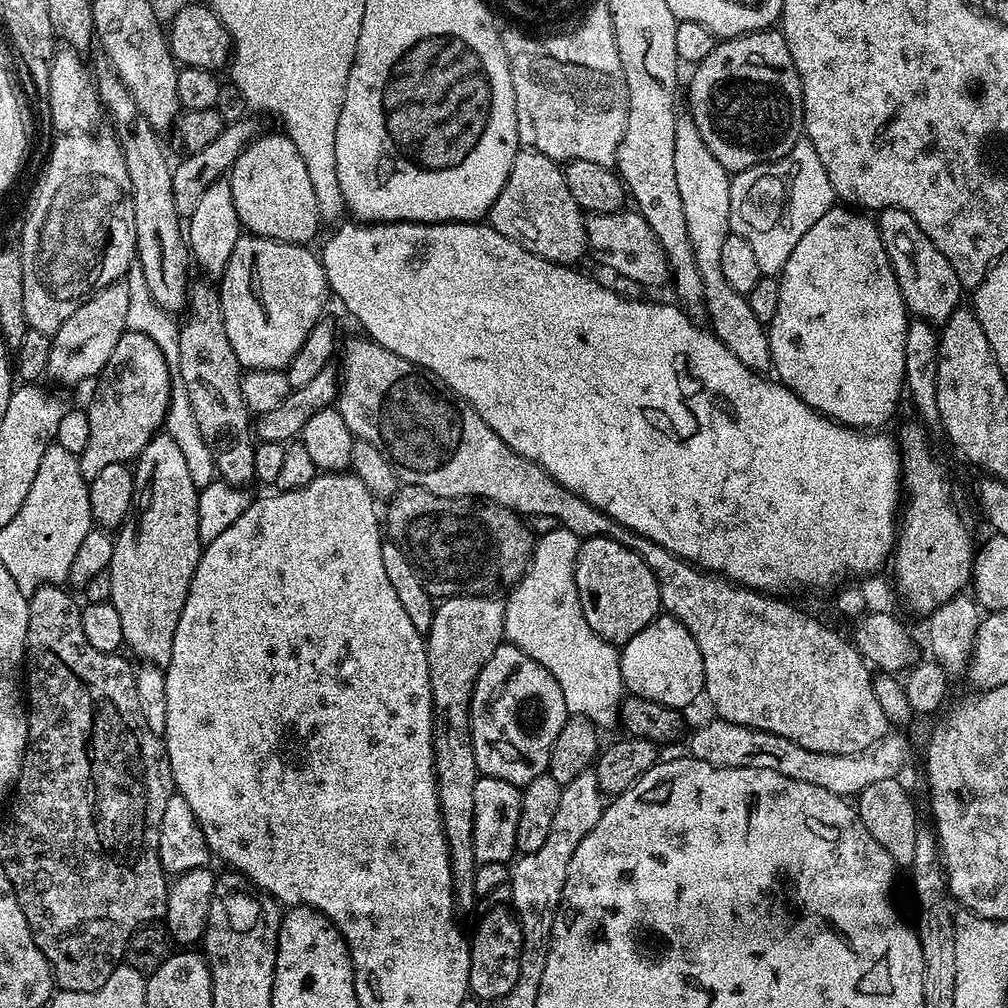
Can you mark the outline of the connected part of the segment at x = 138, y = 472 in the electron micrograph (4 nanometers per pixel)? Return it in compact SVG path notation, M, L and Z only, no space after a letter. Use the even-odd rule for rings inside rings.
M157 434L136 457L132 485L134 511L130 518L120 525L118 535L115 537L114 554L108 563L107 572L110 574L112 595L110 602L114 610L118 610L121 618L127 651L132 651L137 656L137 661L156 664L162 669L167 669L170 654L174 650L174 630L178 630L178 618L182 618L192 575L196 573L202 551L198 534L200 494L193 479L190 478L181 447L167 434Z

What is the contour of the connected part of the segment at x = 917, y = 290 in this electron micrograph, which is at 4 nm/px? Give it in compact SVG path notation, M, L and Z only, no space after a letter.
M886 208L879 213L878 227L882 246L888 255L888 263L900 283L902 298L909 313L913 317L926 320L933 326L942 326L961 307L962 289L958 282L958 274L954 274L954 266L930 242L930 238L901 208Z

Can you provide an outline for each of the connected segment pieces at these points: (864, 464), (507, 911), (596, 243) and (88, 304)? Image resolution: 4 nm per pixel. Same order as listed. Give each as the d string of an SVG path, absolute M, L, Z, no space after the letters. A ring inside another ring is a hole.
M340 222L335 225L336 228L328 236L328 241L324 244L324 252L319 253L320 263L324 265L324 273L328 279L328 287L331 295L336 296L344 303L344 308L365 328L367 339L373 340L375 344L380 344L386 350L398 354L398 358L406 358L411 364L417 364L425 372L432 373L438 380L444 381L450 391L461 396L472 409L480 415L482 422L498 434L510 447L518 454L522 454L527 460L532 460L536 464L541 464L563 488L578 494L586 502L590 502L598 510L602 510L611 520L616 520L624 528L632 532L637 532L640 536L645 536L650 542L670 550L678 558L687 560L693 566L699 566L703 571L709 574L715 574L724 577L725 580L731 580L733 584L741 585L745 588L751 588L757 592L765 594L784 594L787 588L832 588L843 585L849 578L860 578L856 576L868 576L871 572L876 572L884 563L889 563L896 547L896 537L898 535L898 509L902 504L902 473L900 471L900 449L897 441L884 434L869 434L867 431L858 428L848 428L844 424L837 424L835 420L824 416L821 412L814 411L806 402L802 402L795 394L788 389L788 385L777 382L767 375L750 370L742 366L730 350L717 338L716 333L707 327L699 328L690 317L689 313L683 307L672 304L655 304L652 300L631 300L628 296L619 296L612 288L603 288L596 280L591 280L588 276L583 276L580 272L575 272L575 267L566 264L555 264L552 260L543 260L542 257L534 255L530 250L526 250L518 242L498 234L491 224L487 222L453 222L450 224L373 224L371 222Z
M492 906L492 909L476 924L476 933L470 936L470 978L468 986L471 995L480 1002L491 1002L510 994L514 982L518 982L520 955L524 935L520 929L520 918L508 906Z
M621 210L619 212L594 212L584 221L588 252L600 264L605 264L612 272L633 280L636 284L645 284L656 288L659 284L667 285L670 280L668 259L646 218L639 211Z
M124 278L115 280L110 286L98 290L62 326L51 333L50 362L47 375L53 376L60 384L80 384L83 380L91 381L99 377L106 366L110 354L114 354L114 346L118 346L118 338L127 329L126 309L129 308L129 287Z

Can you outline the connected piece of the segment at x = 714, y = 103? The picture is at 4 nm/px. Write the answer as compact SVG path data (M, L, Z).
M775 27L761 32L747 32L744 36L721 39L702 62L691 69L692 81L688 84L686 111L694 118L702 142L706 142L710 154L730 174L745 172L759 164L768 164L794 150L804 131L804 99L800 75L790 58L790 46L786 46L784 33Z

